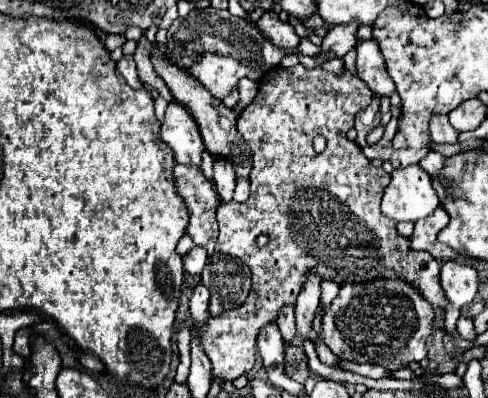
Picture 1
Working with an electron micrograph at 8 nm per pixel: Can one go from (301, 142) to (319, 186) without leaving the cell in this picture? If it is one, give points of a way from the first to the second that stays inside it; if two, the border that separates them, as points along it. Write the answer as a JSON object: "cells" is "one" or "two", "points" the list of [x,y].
{"cells":"one","points":[[295,143],[305,183]]}

